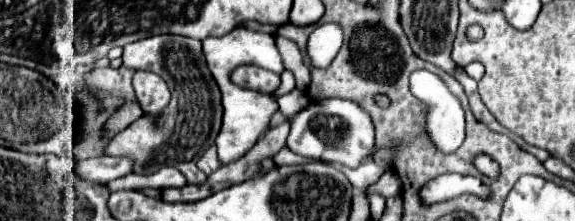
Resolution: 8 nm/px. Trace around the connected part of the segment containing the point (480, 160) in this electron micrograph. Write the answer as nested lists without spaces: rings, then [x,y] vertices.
[[[479,155],[475,159],[475,165],[481,174],[487,175],[487,177],[497,177],[497,163],[493,159],[489,159],[487,155]]]

